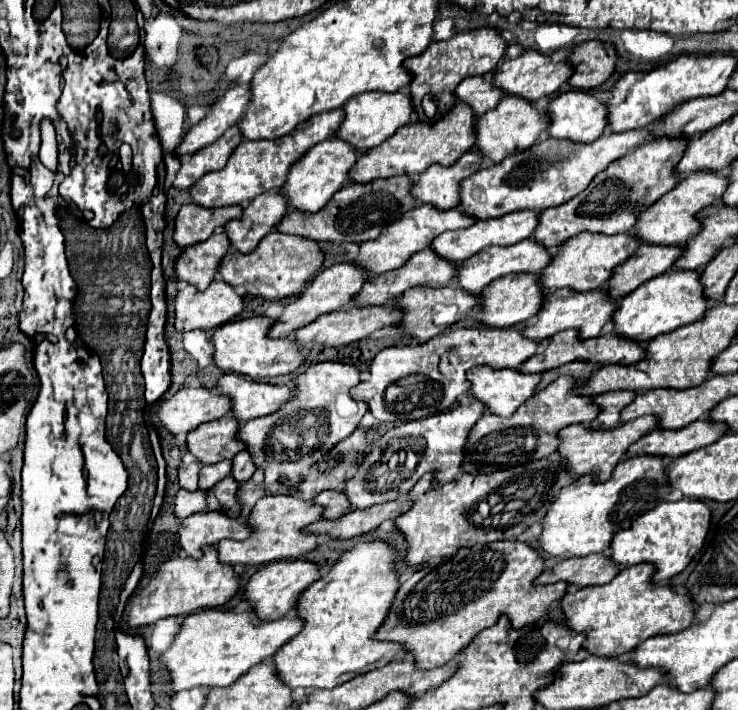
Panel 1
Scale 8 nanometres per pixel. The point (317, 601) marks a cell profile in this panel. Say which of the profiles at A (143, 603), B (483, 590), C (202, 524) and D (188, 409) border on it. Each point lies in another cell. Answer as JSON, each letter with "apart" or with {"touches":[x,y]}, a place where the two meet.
{"A":"apart","B":{"touches":[383,619]},"C":"apart","D":"apart"}

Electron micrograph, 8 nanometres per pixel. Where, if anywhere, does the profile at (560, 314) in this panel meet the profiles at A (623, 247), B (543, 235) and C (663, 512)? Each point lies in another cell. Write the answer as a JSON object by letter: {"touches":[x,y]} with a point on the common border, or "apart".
{"A":{"touches":[573,290]},"B":"apart","C":"apart"}

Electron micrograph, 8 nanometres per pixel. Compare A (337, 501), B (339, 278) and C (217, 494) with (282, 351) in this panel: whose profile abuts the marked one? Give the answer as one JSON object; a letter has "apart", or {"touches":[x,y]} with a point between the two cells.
{"A":"apart","B":{"touches":[274,338]},"C":"apart"}

